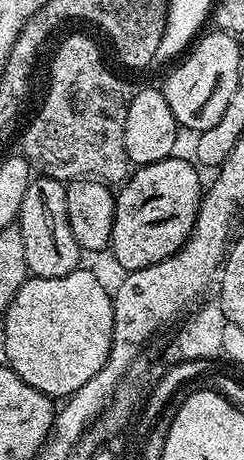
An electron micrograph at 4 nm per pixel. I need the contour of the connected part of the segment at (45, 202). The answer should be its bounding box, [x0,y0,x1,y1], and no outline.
[17,175,81,277]

